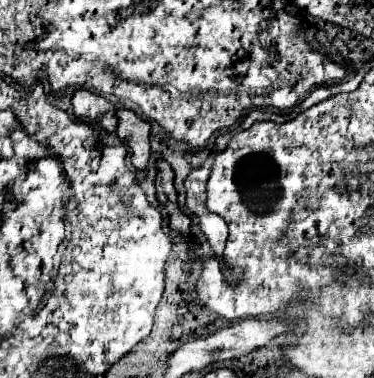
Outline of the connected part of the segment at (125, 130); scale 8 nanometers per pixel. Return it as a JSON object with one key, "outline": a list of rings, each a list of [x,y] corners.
{"outline":[[[119,110],[119,128],[117,136],[121,142],[125,142],[131,148],[131,164],[139,170],[147,170],[147,162],[151,156],[149,148],[149,122],[141,120],[135,112],[131,110]]]}

